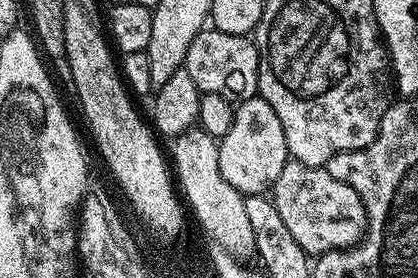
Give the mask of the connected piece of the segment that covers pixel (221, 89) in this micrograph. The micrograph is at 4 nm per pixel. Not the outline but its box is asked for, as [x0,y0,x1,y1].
[184,27,258,103]

